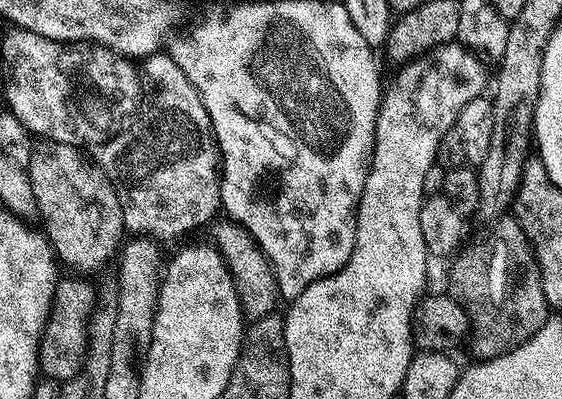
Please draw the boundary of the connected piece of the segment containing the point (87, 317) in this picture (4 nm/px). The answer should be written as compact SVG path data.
M87 278L60 279L55 289L55 300L51 304L51 318L41 341L41 372L46 379L66 382L73 379L87 357L91 320L94 318L101 297Z

